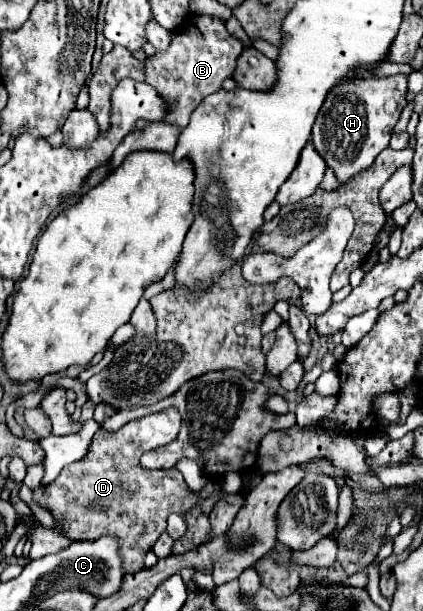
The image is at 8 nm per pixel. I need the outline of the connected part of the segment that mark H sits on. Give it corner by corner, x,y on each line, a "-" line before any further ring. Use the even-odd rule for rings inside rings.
404,74
390,77
369,77
357,81
343,81
327,95
323,109
313,125
313,147
343,185
357,173
369,169
375,157
389,147
391,131
399,121
403,107
407,105
405,93
397,91
398,82
407,82

